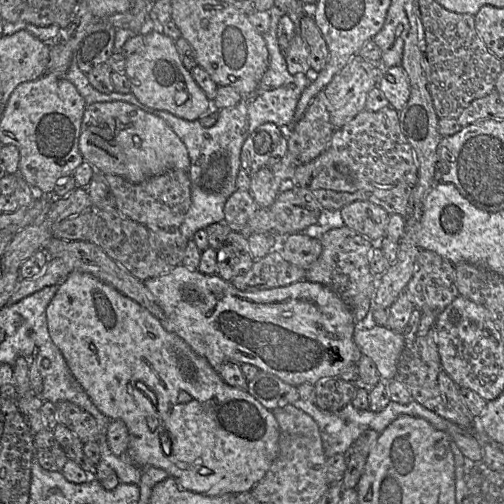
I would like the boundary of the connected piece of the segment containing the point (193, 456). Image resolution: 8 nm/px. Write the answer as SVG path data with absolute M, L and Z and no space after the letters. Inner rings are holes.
M72 271L66 280L59 285L57 292L47 306L46 318L49 335L53 343L61 351L71 373L96 407L110 420L121 420L125 423L129 432L127 455L135 465L140 468L153 466L163 469L170 477L175 478L184 489L207 496L250 491L265 476L278 453L279 426L272 411L260 404L246 389L239 389L226 384L207 359L196 354L181 337L165 330L160 320L139 303L89 273ZM144 390L151 391L156 398L159 426L155 430L151 430L148 426L148 418L155 415L155 407Z

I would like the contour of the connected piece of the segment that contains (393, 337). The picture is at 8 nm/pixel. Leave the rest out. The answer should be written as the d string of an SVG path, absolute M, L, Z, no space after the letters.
M365 323L356 328L353 340L362 355L375 363L383 381L388 382L397 377L398 361L405 347L402 334L386 326Z

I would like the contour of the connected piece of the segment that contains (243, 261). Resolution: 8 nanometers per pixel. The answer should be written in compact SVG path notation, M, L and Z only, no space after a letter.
M230 231L224 245L217 250L217 275L231 282L235 277L248 272L254 261L247 237Z

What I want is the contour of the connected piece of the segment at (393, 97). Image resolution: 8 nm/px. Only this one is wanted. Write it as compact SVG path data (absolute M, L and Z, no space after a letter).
M402 66L389 68L385 75L381 75L377 87L397 112L406 107L410 98L410 81Z

